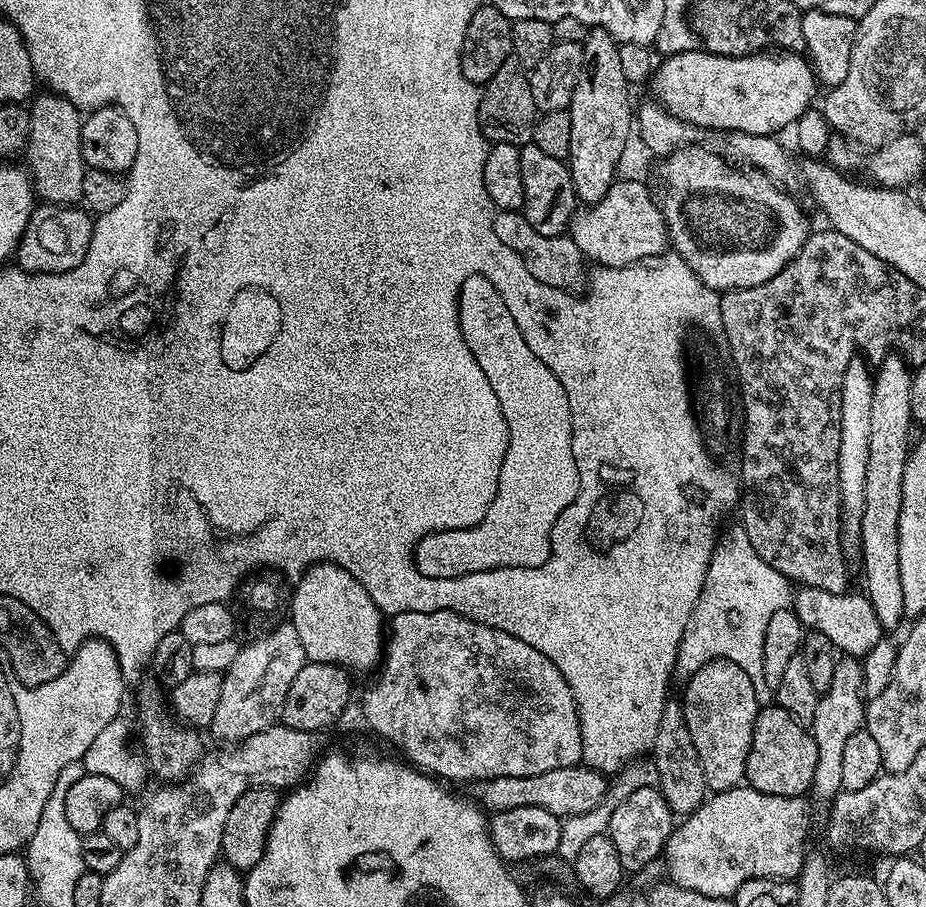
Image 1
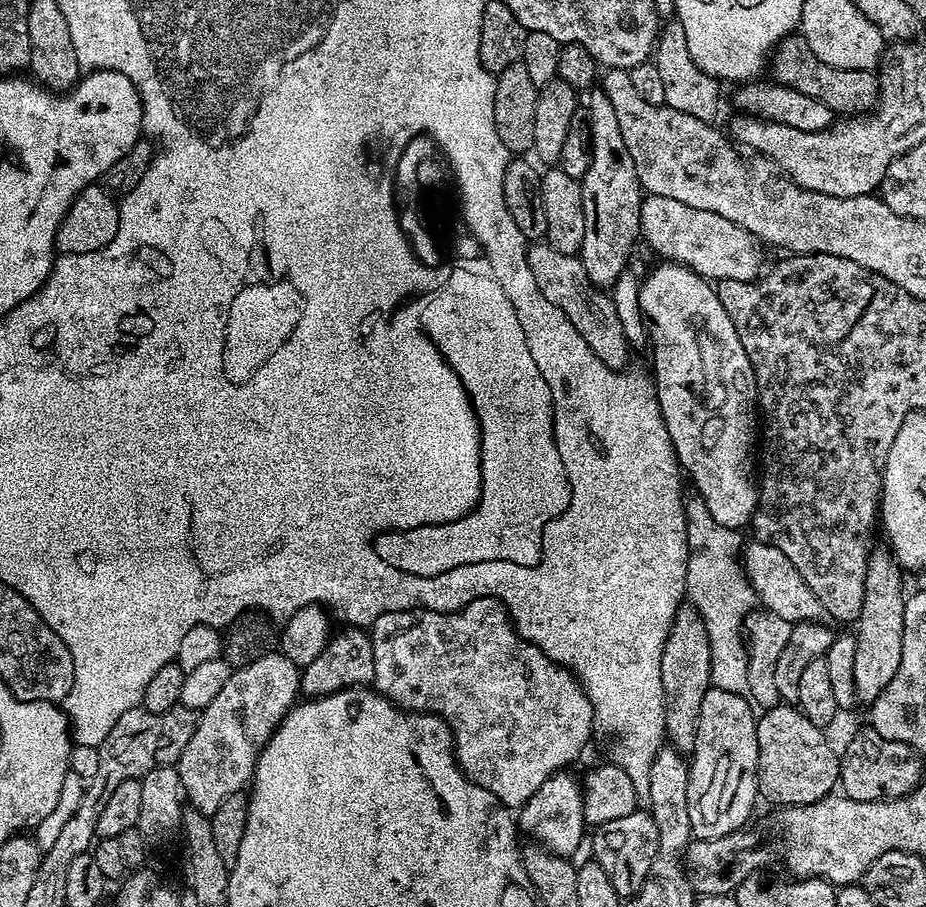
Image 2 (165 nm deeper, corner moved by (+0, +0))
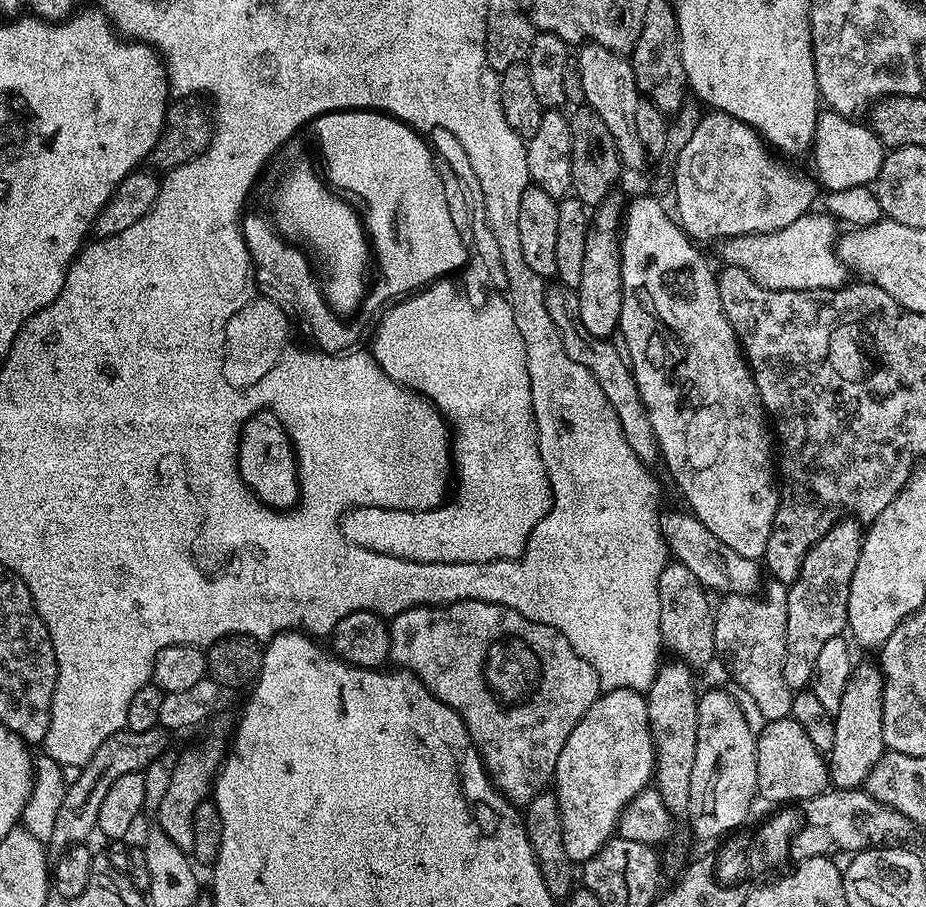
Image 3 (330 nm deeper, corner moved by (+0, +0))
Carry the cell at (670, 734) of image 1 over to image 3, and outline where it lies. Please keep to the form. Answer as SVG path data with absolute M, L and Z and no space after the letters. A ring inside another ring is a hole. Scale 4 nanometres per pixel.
M669 562L658 578L658 610L660 611L660 642L665 649L672 651L677 660L684 661L689 668L699 670L716 656L714 642L714 622L716 613L713 601L708 601L709 593L694 578L691 570L675 562Z

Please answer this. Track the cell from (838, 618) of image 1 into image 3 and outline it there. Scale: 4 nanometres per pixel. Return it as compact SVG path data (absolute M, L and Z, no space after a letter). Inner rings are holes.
M665 511L660 517L660 529L675 563L686 566L686 570L691 570L694 578L698 578L698 582L702 582L706 590L717 588L720 594L753 595L762 584L761 565L750 558L742 558L742 554L730 550L726 542L718 542L718 538L714 538L714 534L710 534L710 530L702 526L697 516L684 512Z

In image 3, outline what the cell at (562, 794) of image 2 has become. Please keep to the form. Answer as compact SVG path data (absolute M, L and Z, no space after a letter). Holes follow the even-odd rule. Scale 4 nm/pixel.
M629 688L604 692L586 714L570 730L562 754L558 754L554 791L560 807L562 834L566 842L566 854L574 862L594 858L598 850L617 835L620 816L624 808L644 788L653 783L656 774L656 747L652 741L652 730L648 721L648 701L645 693Z

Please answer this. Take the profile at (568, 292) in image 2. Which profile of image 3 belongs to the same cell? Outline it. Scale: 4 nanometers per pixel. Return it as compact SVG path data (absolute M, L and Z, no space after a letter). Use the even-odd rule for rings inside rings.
M559 282L553 285L553 288L551 285L545 291L544 301L546 310L550 310L550 318L554 318L554 326L560 328L566 354L570 354L570 358L578 366L586 366L586 370L594 374L598 386L602 386L602 394L606 394L606 402L610 402L610 406L614 406L614 414L618 414L618 426L622 426L622 434L626 434L630 450L634 450L634 454L638 454L638 458L644 464L655 465L655 460L657 463L661 459L658 438L654 434L654 426L650 426L650 414L642 402L642 394L638 394L638 386L625 353L619 347L616 349L608 340L597 340L596 337L589 336L580 325L580 311L575 291Z

